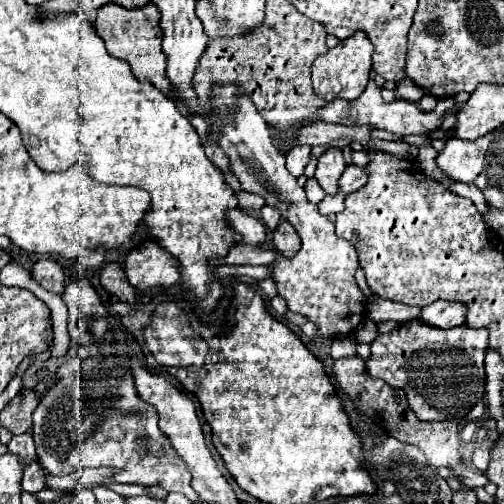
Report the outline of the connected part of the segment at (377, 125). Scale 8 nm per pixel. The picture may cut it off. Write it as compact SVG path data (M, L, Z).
M372 79L368 83L366 91L358 99L330 101L316 113L316 119L324 121L324 123L338 123L338 125L370 125L374 129L384 129L384 131L390 131L396 135L426 135L428 131L434 131L442 125L442 115L438 115L436 111L424 113L424 111L420 111L420 107L416 103L410 103L404 99L386 103L380 95L380 89L374 85Z

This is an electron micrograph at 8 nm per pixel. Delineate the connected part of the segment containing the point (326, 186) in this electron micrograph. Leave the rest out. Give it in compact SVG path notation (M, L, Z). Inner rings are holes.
M328 149L324 155L320 155L314 177L318 179L318 183L326 195L338 193L338 179L344 173L344 169L346 169L346 163L344 163L340 149Z

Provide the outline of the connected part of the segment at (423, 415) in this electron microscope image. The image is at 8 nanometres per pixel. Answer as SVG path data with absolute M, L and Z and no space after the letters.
M414 319L388 335L378 335L372 343L372 357L366 361L366 369L390 387L406 391L412 411L422 421L462 421L484 399L486 343L486 329L470 329L466 325L436 329Z

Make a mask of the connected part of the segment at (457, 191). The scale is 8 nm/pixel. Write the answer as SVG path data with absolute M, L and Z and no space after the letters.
M442 179L442 185L444 187L448 187L448 191L452 191L454 195L460 195L460 197L468 197L468 199L472 199L474 201L474 205L476 205L476 209L482 213L482 215L486 215L488 213L488 203L484 201L484 195L482 195L482 191L474 185L474 183L458 183L458 181L448 181L448 179Z

